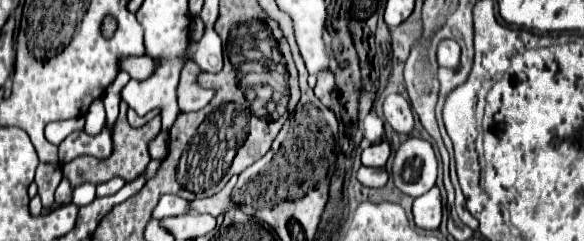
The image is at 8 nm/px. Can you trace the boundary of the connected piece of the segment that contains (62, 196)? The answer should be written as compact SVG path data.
M60 181L58 189L56 189L56 203L58 205L66 205L72 201L72 187L68 181Z

